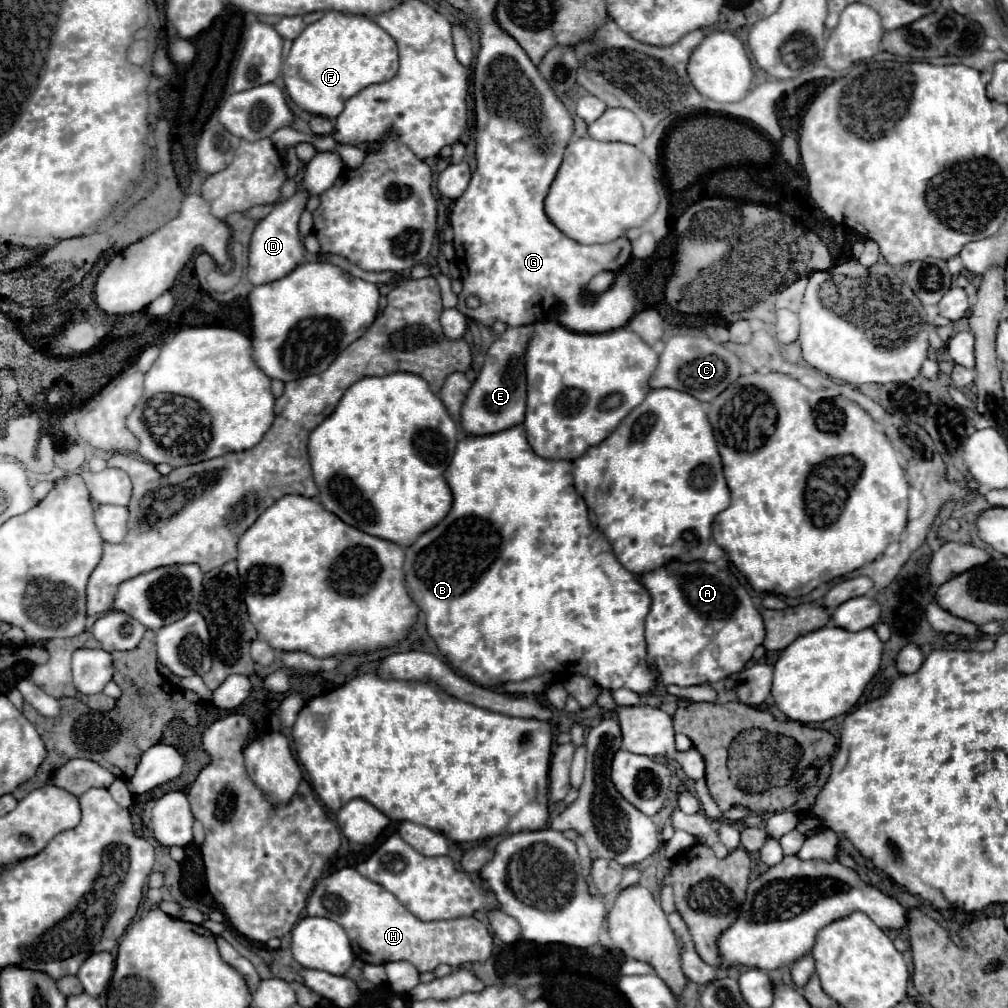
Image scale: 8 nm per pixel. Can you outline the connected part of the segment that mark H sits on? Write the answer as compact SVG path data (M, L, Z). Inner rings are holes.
M346 867L328 877L322 877L306 905L310 917L326 917L344 927L354 955L364 963L408 961L420 973L434 971L446 963L460 967L464 963L484 963L492 957L494 937L488 927L476 917L450 921L418 921L390 891L362 877L356 869Z

